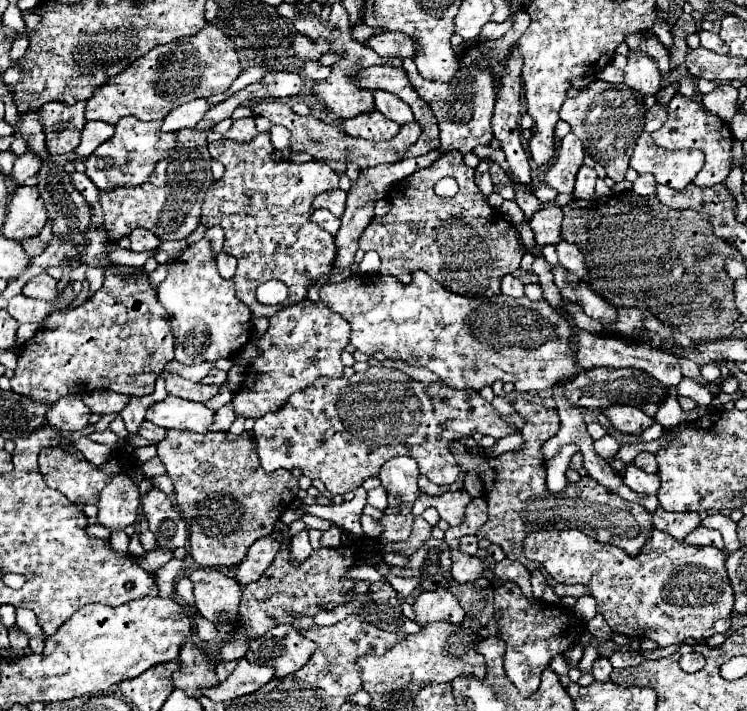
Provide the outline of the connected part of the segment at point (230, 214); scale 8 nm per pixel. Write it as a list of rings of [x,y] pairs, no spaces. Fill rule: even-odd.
[[[269,132],[257,134],[247,144],[233,140],[211,142],[209,152],[213,160],[223,162],[225,176],[209,188],[203,200],[201,222],[209,228],[219,224],[225,230],[223,252],[235,256],[239,262],[237,278],[233,278],[237,298],[251,308],[255,318],[273,316],[281,306],[301,302],[309,282],[331,270],[335,258],[334,236],[313,223],[309,214],[317,194],[339,188],[339,176],[325,162],[273,162],[269,158],[273,152]],[[267,280],[281,280],[289,286],[289,296],[283,304],[271,306],[257,302],[257,286]]]

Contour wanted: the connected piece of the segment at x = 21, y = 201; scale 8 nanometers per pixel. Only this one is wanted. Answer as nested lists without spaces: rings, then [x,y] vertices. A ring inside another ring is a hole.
[[[19,186],[9,202],[9,212],[1,234],[9,240],[23,242],[29,236],[39,236],[45,226],[45,206],[35,186]]]

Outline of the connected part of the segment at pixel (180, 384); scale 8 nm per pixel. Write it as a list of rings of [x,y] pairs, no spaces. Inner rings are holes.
[[[169,376],[165,384],[167,384],[167,392],[171,396],[183,398],[183,400],[193,400],[193,402],[203,402],[203,404],[207,404],[219,392],[217,386],[205,386],[199,382],[189,382],[181,376]]]

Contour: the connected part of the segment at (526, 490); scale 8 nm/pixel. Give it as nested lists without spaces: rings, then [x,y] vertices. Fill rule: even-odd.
[[[519,398],[519,400],[515,400],[515,410],[527,420],[521,430],[521,436],[525,440],[525,448],[521,452],[509,452],[509,454],[501,454],[497,458],[487,458],[487,456],[471,454],[459,442],[453,442],[453,446],[451,446],[451,452],[457,460],[457,464],[461,466],[459,478],[465,478],[467,472],[475,472],[481,478],[483,488],[485,488],[483,496],[489,504],[489,520],[477,530],[477,538],[479,540],[489,538],[493,544],[503,548],[507,560],[520,562],[529,572],[539,568],[548,585],[553,586],[561,598],[563,596],[583,596],[587,592],[587,588],[583,584],[577,584],[577,586],[559,584],[540,564],[527,560],[522,549],[523,538],[533,528],[535,530],[577,528],[577,530],[593,536],[599,542],[609,542],[617,548],[623,548],[629,554],[639,554],[643,544],[649,542],[649,536],[653,532],[653,522],[651,522],[653,514],[645,512],[641,508],[641,504],[627,502],[627,500],[619,498],[617,494],[609,492],[607,488],[599,486],[591,476],[585,476],[575,484],[567,484],[567,488],[563,492],[549,494],[547,486],[545,486],[545,460],[543,460],[539,448],[547,438],[555,436],[561,428],[557,408],[547,408],[543,402],[537,402],[537,400],[531,402],[531,400]]]

